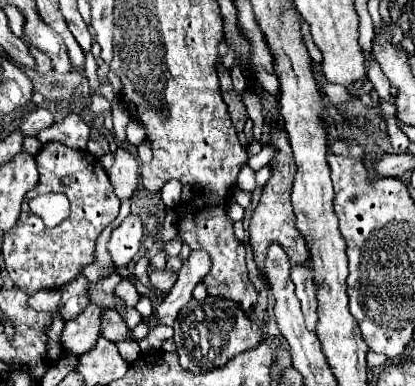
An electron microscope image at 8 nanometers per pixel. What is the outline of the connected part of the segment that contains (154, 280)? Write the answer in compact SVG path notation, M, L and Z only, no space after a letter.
M164 267L164 269L156 269L154 273L150 273L150 283L160 291L170 291L176 277L178 277L178 273Z

